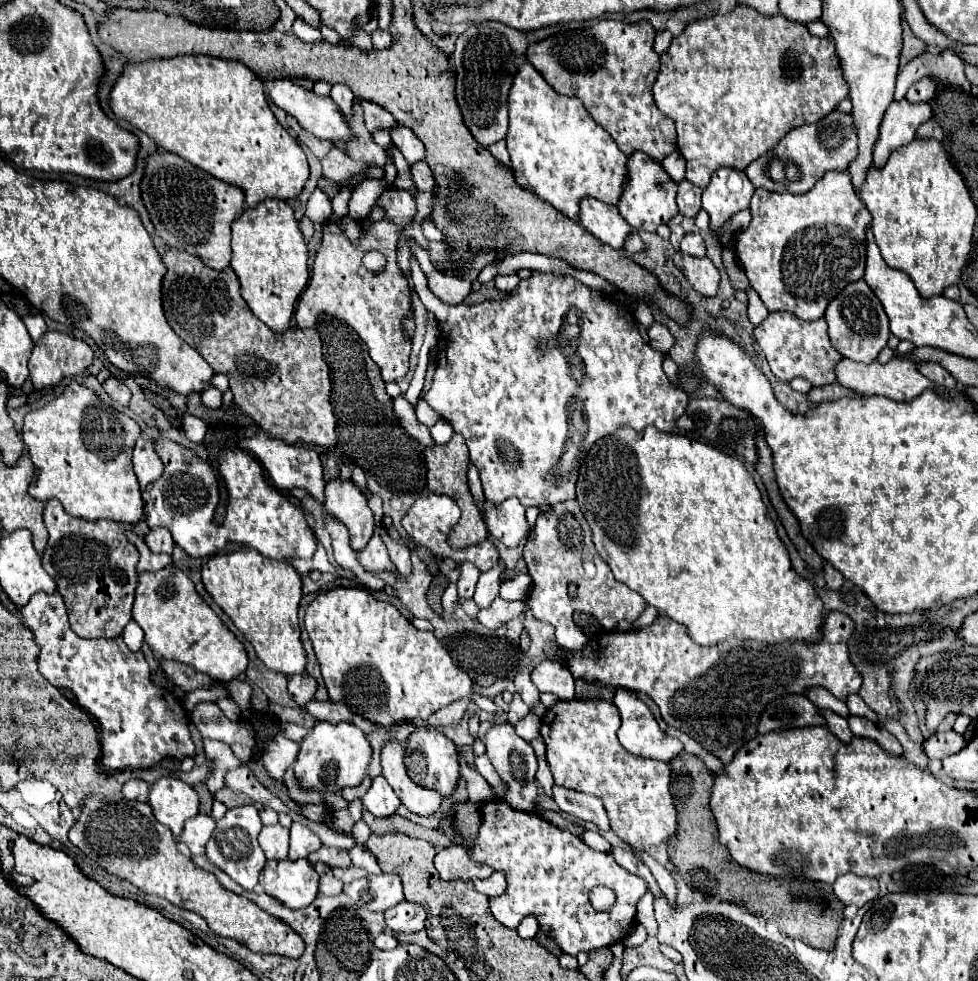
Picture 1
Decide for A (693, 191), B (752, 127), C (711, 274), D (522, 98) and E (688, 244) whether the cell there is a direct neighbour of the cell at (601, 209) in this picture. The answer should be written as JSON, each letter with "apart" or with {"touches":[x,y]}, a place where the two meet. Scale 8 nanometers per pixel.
{"A":"apart","B":"apart","C":"apart","D":{"touches":[595,199]},"E":"apart"}

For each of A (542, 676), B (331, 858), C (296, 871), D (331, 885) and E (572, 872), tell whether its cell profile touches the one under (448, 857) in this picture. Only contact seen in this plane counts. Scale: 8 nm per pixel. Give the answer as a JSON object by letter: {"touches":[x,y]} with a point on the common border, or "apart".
{"A":"apart","B":"apart","C":"apart","D":"apart","E":{"touches":[480,861]}}

